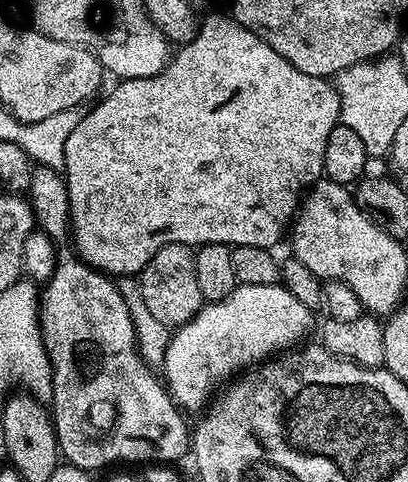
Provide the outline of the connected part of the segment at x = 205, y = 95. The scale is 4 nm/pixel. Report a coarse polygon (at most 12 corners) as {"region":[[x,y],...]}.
{"region":[[236,19],[67,141],[71,243],[282,244],[338,86]]}

